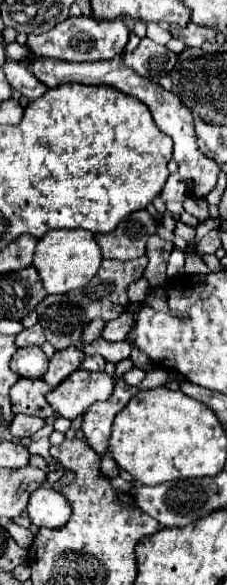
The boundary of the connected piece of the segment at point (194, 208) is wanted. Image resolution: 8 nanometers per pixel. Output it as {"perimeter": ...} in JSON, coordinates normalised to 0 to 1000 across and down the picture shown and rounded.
{"perimeter":[[[819,338],[819,342],[811,342],[811,359],[837,362],[846,369],[863,369],[872,379],[899,379],[899,376],[925,373],[925,366],[916,366],[916,349],[907,349],[907,342],[890,342],[890,338]]]}

